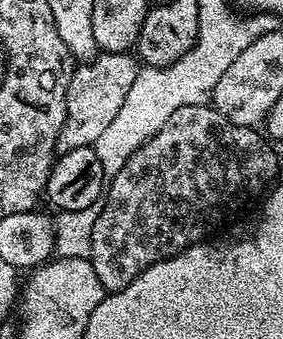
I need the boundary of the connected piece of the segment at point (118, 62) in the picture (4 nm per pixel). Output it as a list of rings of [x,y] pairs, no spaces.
[[[106,52],[97,54],[93,60],[77,63],[71,69],[68,86],[64,90],[64,128],[76,128],[75,147],[95,145],[98,134],[102,134],[102,130],[110,126],[114,114],[118,114],[126,90],[132,85],[138,71],[137,61],[132,61],[130,57],[122,52]]]

